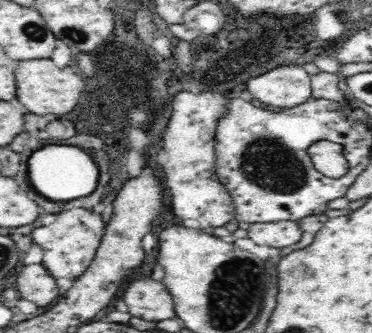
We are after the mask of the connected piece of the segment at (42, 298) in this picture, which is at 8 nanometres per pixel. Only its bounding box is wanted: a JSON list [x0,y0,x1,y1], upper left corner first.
[16,263,60,306]

